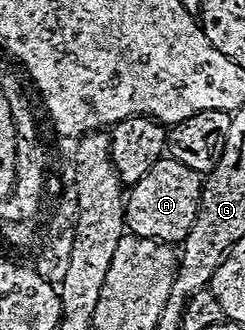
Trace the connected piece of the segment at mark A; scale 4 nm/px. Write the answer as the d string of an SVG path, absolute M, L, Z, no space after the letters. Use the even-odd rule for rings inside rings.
M170 157L157 159L147 173L128 188L124 200L124 226L141 239L180 244L187 237L197 216L202 184L202 176L187 165Z

